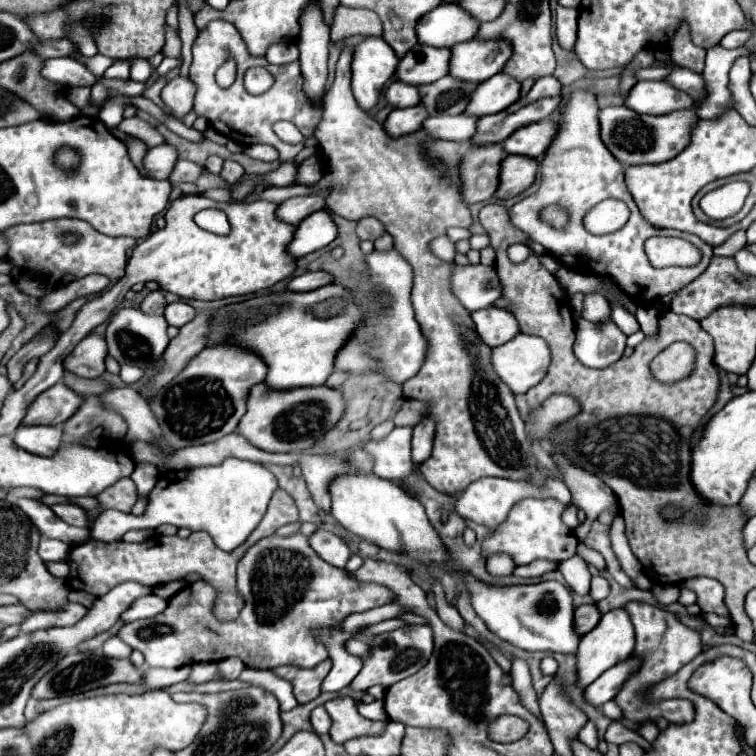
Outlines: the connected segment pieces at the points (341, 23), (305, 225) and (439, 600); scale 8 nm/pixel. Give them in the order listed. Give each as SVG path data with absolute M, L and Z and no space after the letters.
M338 6L334 24L332 24L332 40L344 40L354 34L364 36L382 36L382 22L376 12L366 8L348 8Z
M318 210L298 224L296 236L288 244L288 252L302 258L310 252L326 248L336 238L336 234L336 222L328 214L328 210Z
M438 580L432 582L432 592L434 592L438 616L440 616L440 618L444 620L444 624L448 624L452 630L460 630L460 632L462 632L464 620L462 620L462 616L458 614L458 610L446 602L446 598L444 598L444 588L442 588L442 584L440 584Z

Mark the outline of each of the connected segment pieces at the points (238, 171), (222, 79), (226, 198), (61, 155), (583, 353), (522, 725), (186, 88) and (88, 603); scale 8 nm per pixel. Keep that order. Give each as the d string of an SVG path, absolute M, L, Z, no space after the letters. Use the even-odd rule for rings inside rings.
M226 160L224 162L224 168L220 172L222 180L228 182L228 184L236 184L242 176L244 176L244 168L238 164L238 162L232 162L232 160Z
M229 56L228 60L217 70L216 80L220 87L228 88L236 80L236 62Z
M228 188L222 189L209 189L202 195L211 198L217 202L233 203L234 201L230 198L230 190Z
M64 148L64 150L60 150L60 152L58 152L58 156L56 156L56 162L58 162L60 166L64 166L64 168L76 166L76 164L78 164L78 154L76 154L74 150L68 150L68 148Z
M584 318L576 320L576 358L590 368L606 368L618 362L626 348L626 334L612 322L592 324Z
M506 714L488 724L489 738L498 743L511 743L520 740L528 732L528 722Z
M176 76L162 90L162 100L172 108L172 116L182 118L192 110L196 84L188 76Z
M71 590L68 599L70 602L80 603L87 608L91 608L96 600L96 597L81 590Z

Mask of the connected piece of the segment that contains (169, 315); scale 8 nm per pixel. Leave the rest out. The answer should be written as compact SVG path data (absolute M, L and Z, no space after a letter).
M174 302L174 304L168 304L164 310L166 322L170 326L178 326L178 328L188 324L194 316L196 316L196 310L188 302Z

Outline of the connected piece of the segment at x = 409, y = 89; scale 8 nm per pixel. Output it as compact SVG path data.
M392 82L386 90L386 100L394 108L406 108L406 106L416 106L420 102L420 92L418 86L406 84L406 82Z

